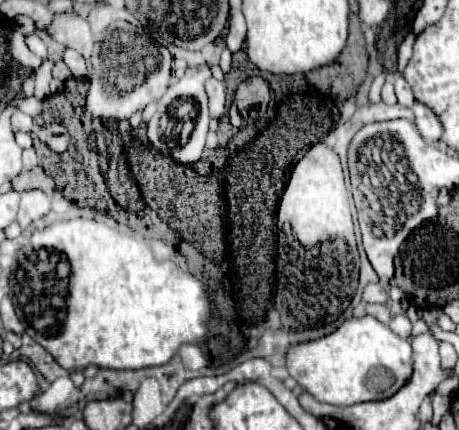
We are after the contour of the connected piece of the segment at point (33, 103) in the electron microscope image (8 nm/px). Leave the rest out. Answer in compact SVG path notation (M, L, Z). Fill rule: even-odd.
M35 96L20 100L18 108L27 112L31 117L39 115L42 111L42 100L37 99Z

